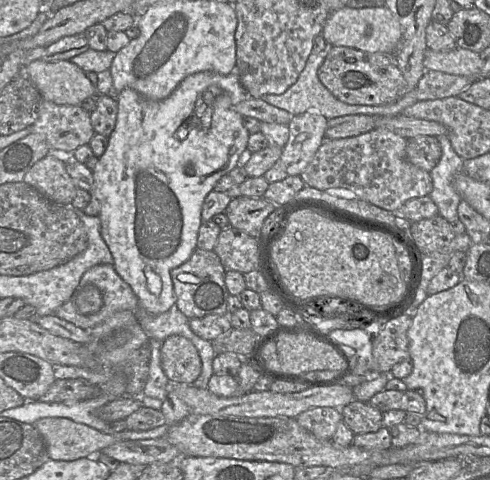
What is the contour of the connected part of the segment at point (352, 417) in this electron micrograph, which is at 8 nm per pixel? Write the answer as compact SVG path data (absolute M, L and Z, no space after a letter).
M355 399L340 410L354 435L373 433L383 427L383 413L368 402Z

